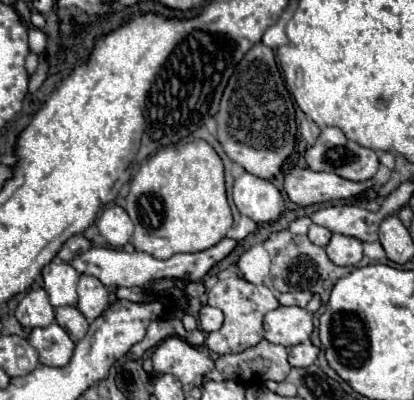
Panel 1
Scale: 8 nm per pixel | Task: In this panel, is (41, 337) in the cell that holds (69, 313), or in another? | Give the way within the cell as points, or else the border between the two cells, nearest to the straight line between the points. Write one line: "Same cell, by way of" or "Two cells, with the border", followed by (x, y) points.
Two cells, with the border (55, 321), (62, 328), (64, 328), (66, 332), (68, 332), (68, 336), (70, 336), (72, 342), (75, 343)

